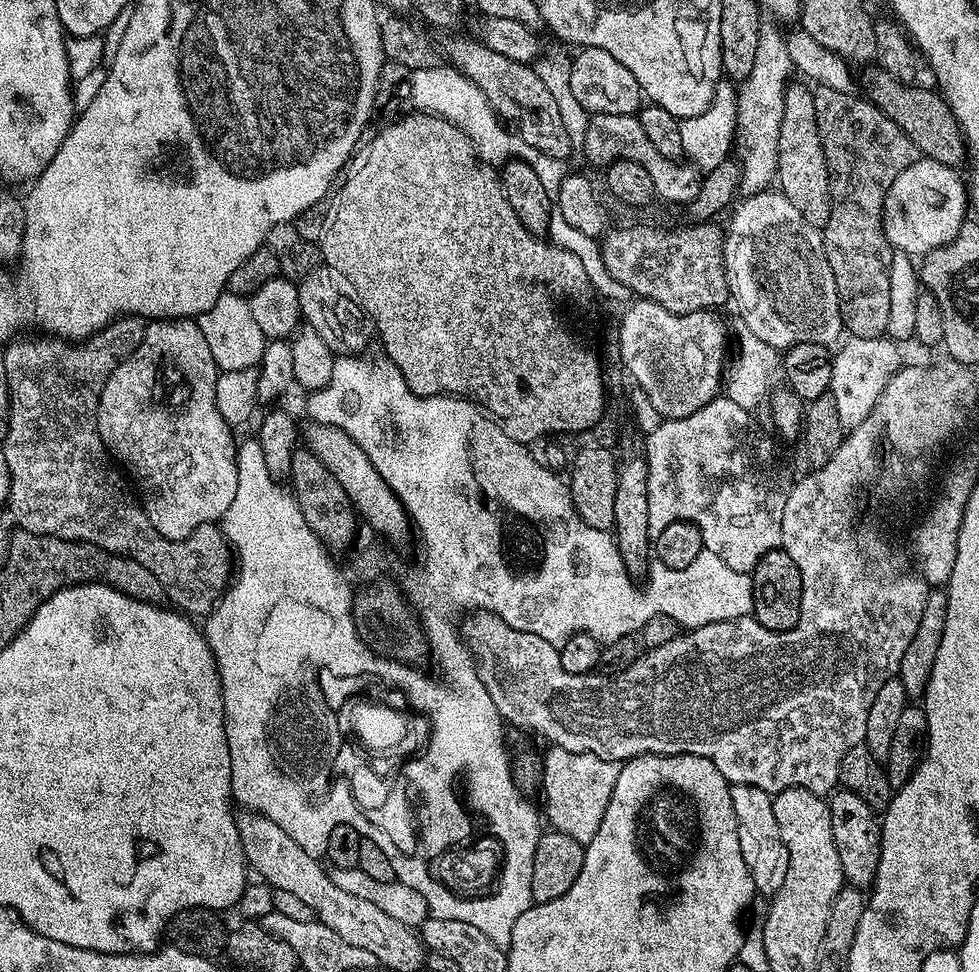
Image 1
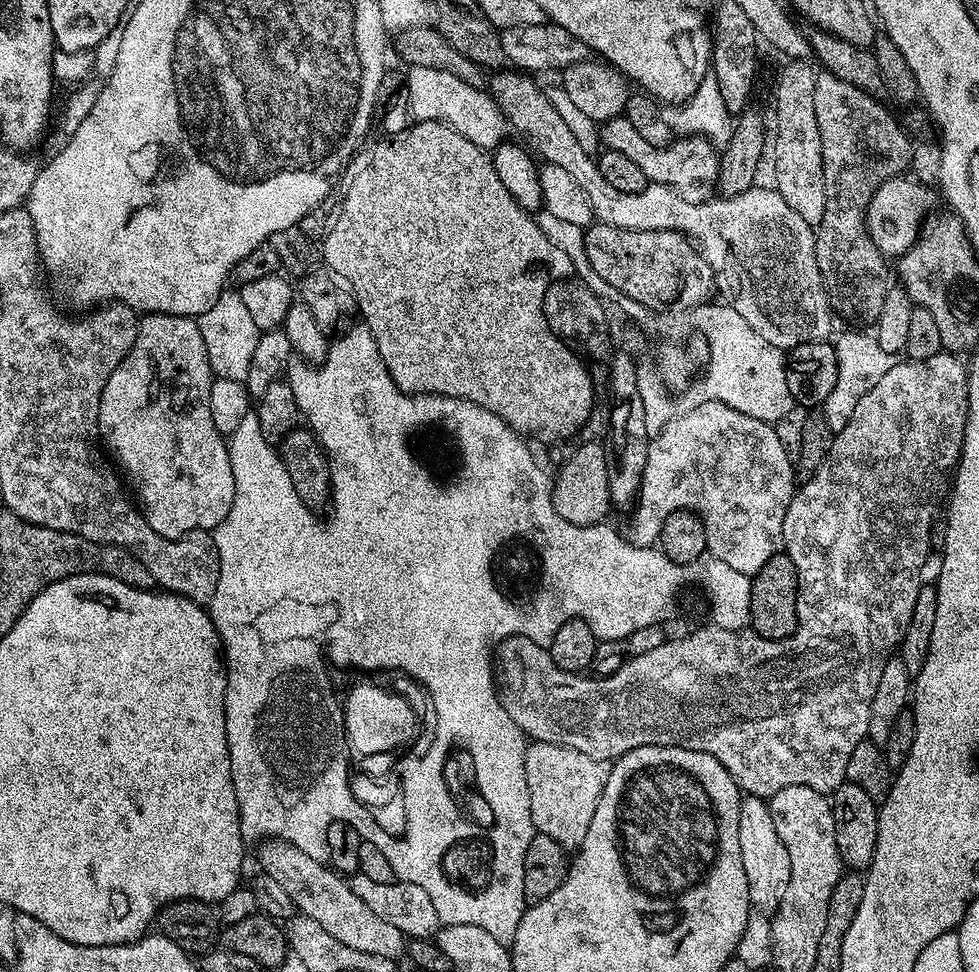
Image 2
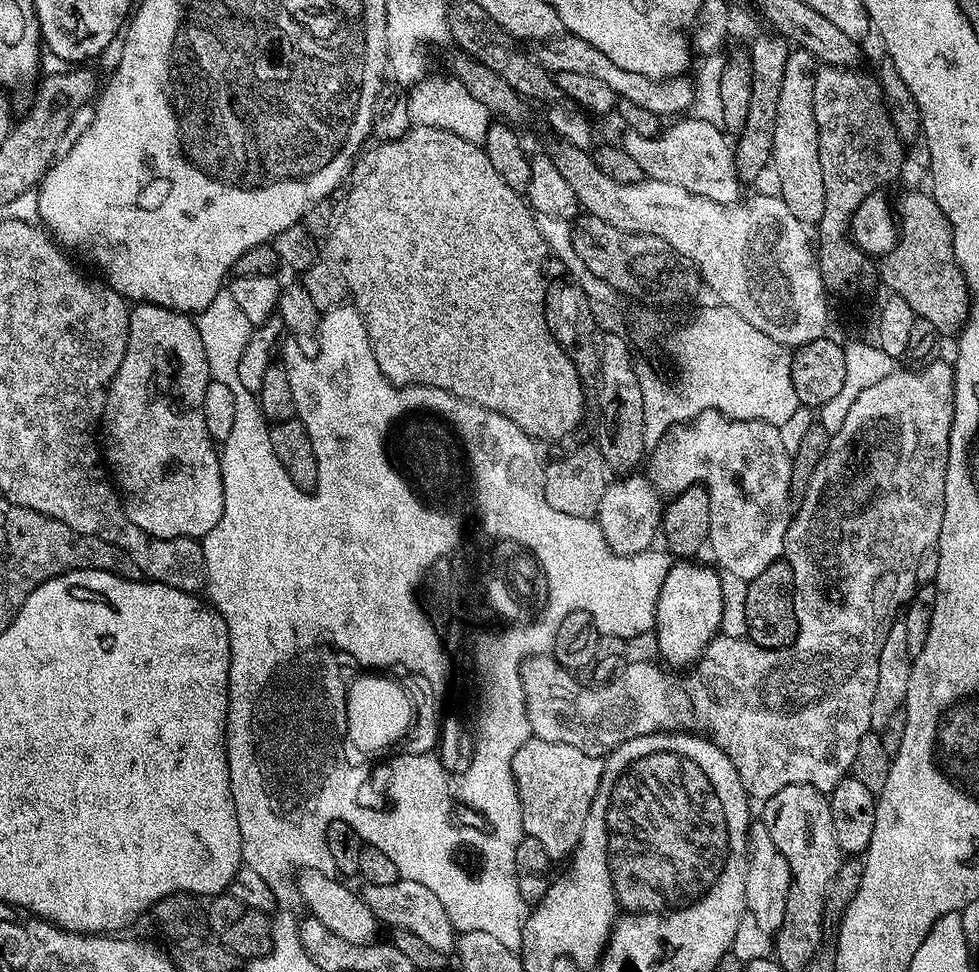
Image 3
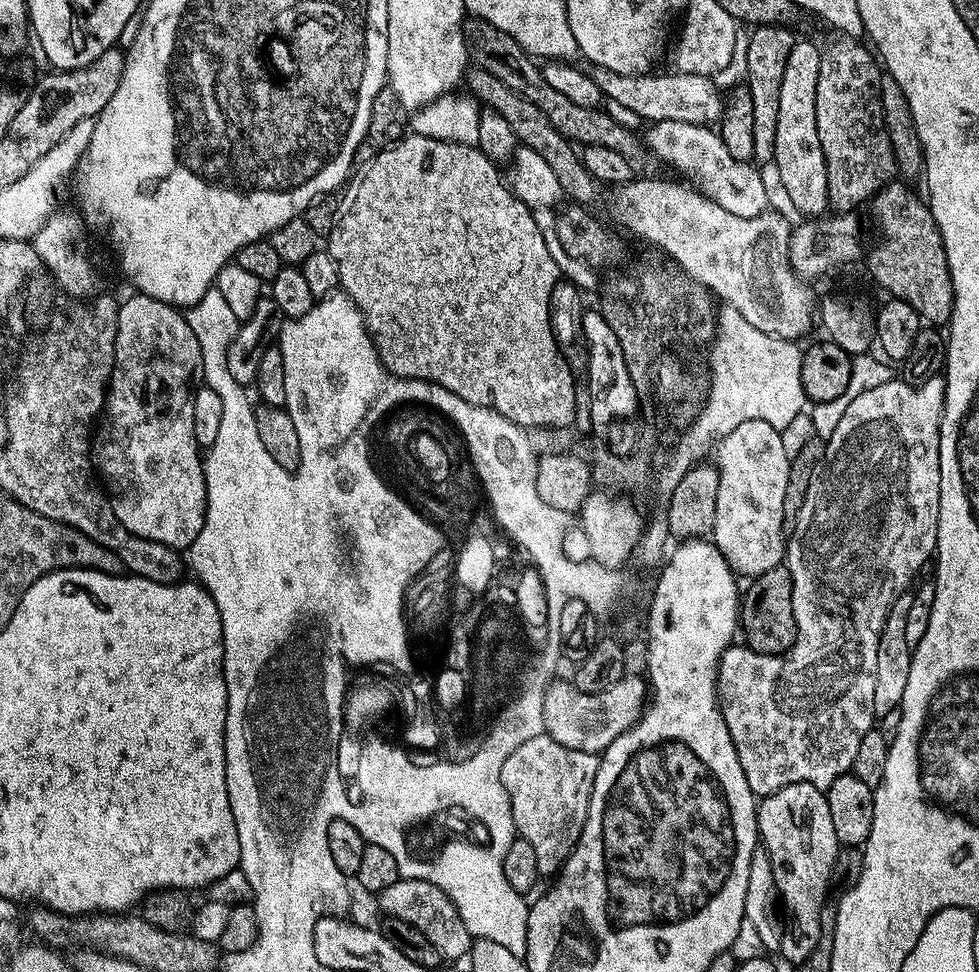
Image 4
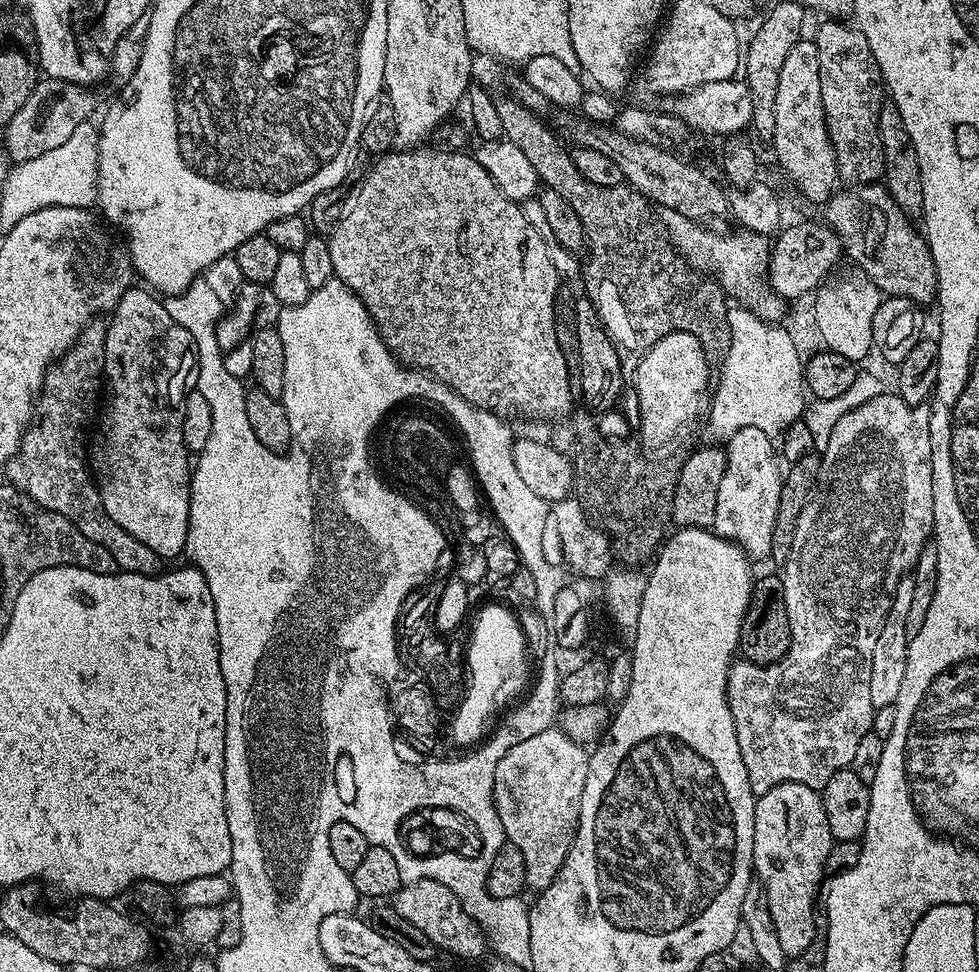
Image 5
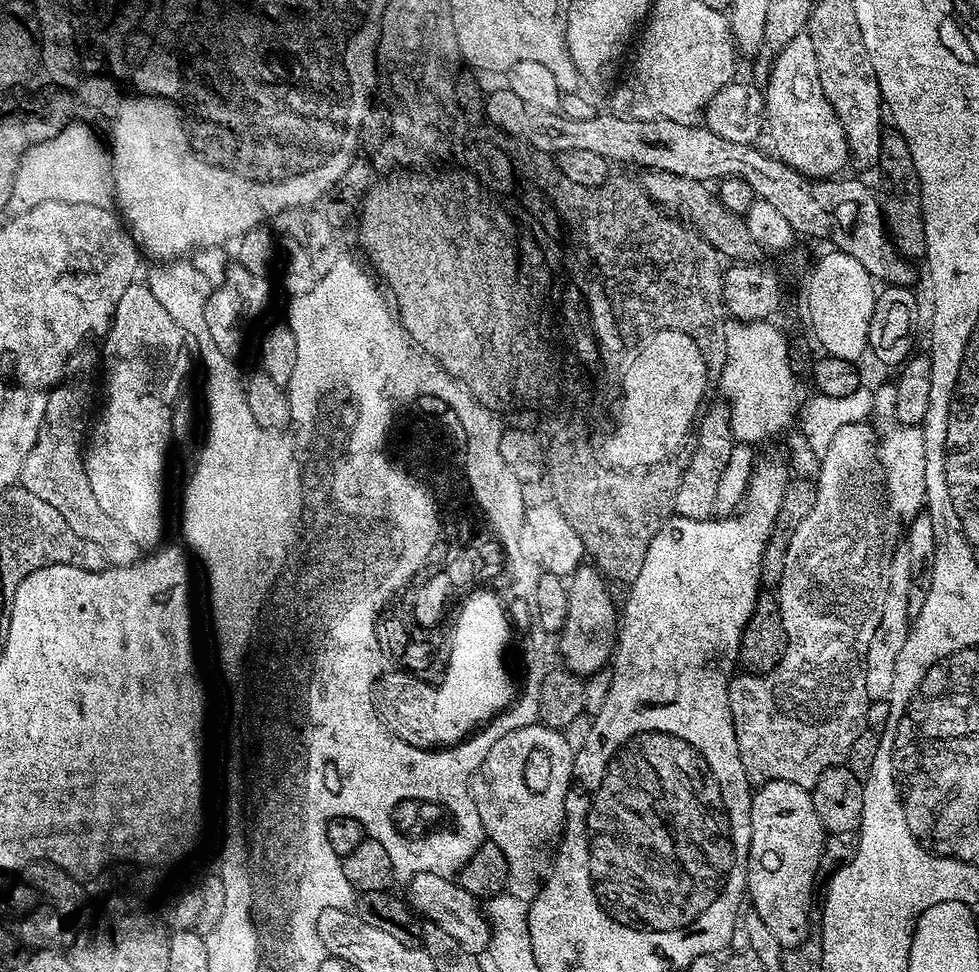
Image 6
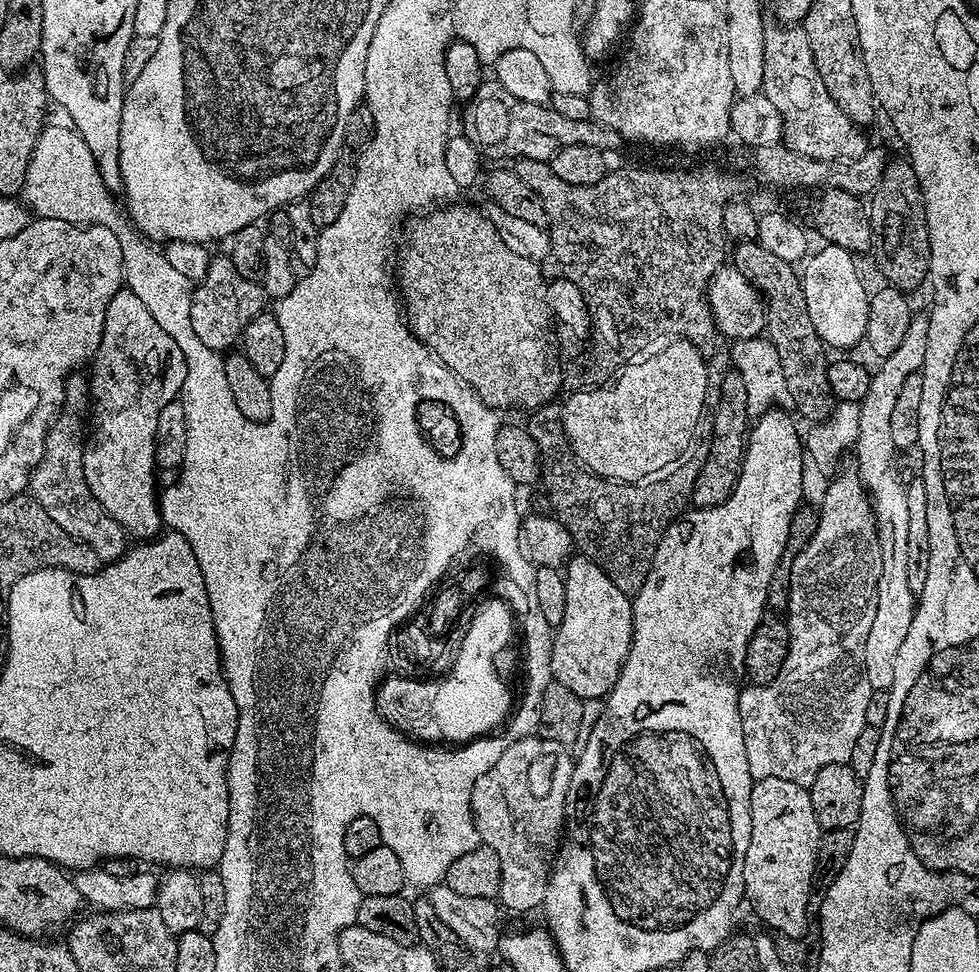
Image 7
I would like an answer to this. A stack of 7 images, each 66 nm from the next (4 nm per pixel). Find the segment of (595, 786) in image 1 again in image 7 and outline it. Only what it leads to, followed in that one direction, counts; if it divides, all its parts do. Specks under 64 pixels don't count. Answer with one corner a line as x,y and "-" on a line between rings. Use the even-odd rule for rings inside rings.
533,734
514,742
486,774
473,779
472,817
483,847
498,854
502,870
498,900
507,911
537,911
546,898
574,767
573,753
568,752
557,740

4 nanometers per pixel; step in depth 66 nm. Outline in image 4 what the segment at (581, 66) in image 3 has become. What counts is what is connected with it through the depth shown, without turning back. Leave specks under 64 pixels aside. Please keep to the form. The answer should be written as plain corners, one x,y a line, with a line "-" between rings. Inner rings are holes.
597,64
587,69
588,77
598,86
601,97
605,101
613,100
627,109
634,110
641,121
657,124
658,122
690,122
712,126
721,119
725,108
725,97
720,97
716,89
716,80
669,70
661,76
653,74
614,74
614,70
606,70

